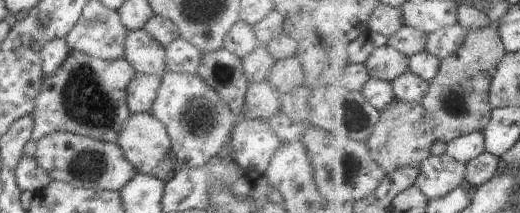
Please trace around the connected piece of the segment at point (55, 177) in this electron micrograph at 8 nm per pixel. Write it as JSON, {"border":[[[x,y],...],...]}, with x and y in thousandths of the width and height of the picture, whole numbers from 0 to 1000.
{"border":[[[102,620],[73,653],[67,681],[67,765],[83,784],[102,850],[129,859],[140,878],[229,901],[263,808],[227,671],[152,643],[133,620]]]}

